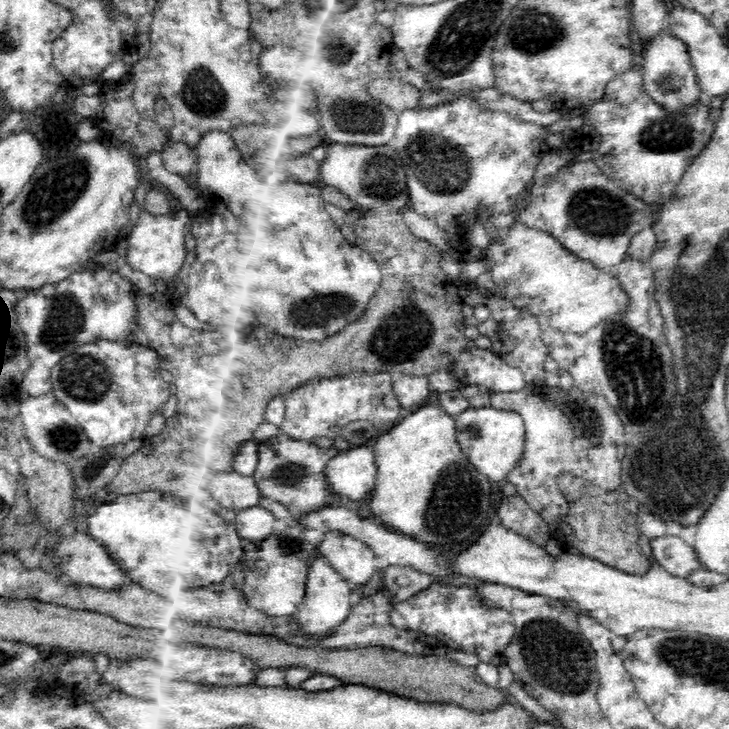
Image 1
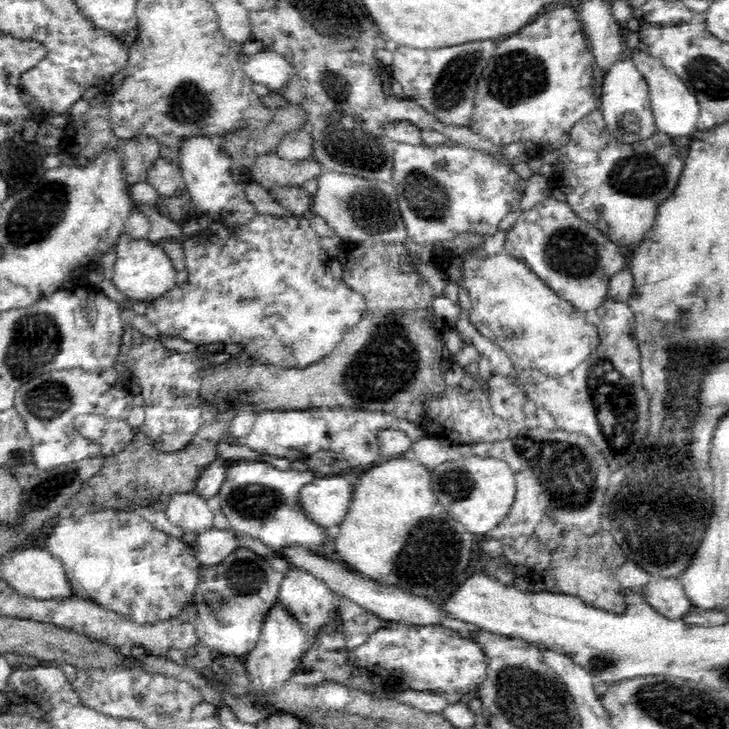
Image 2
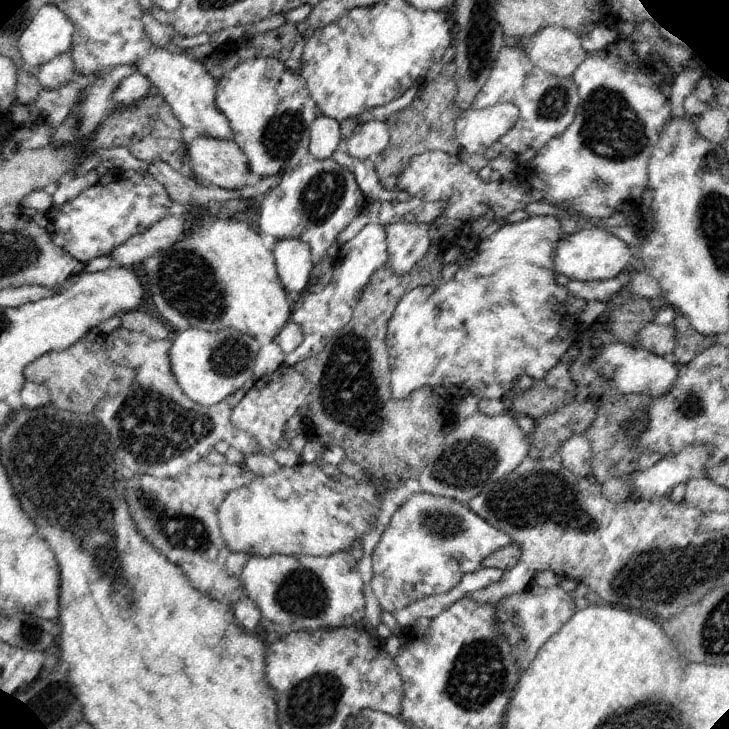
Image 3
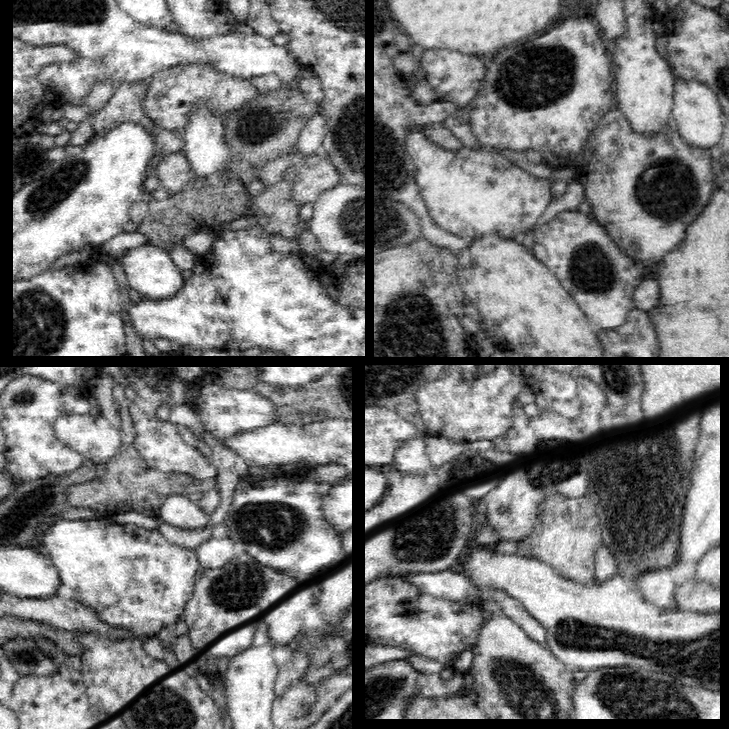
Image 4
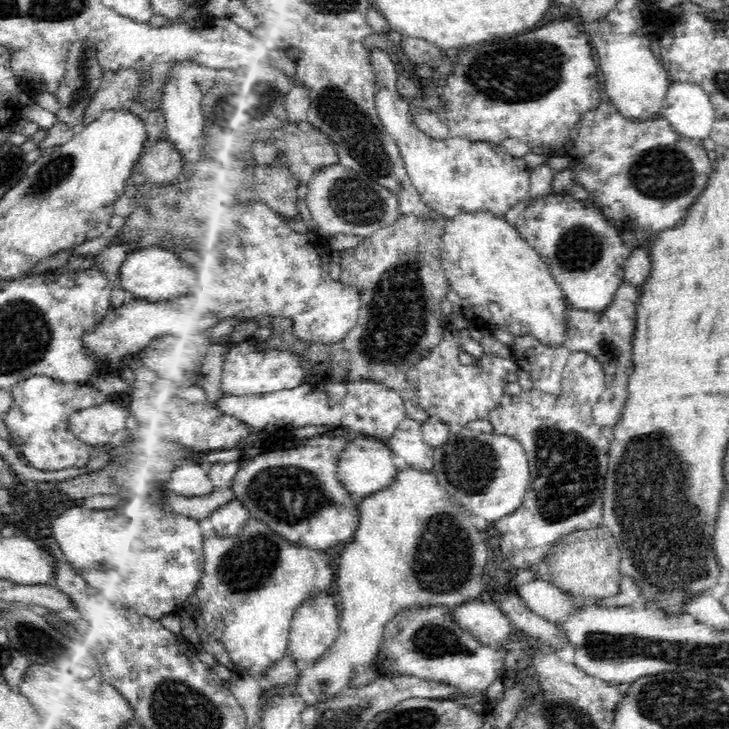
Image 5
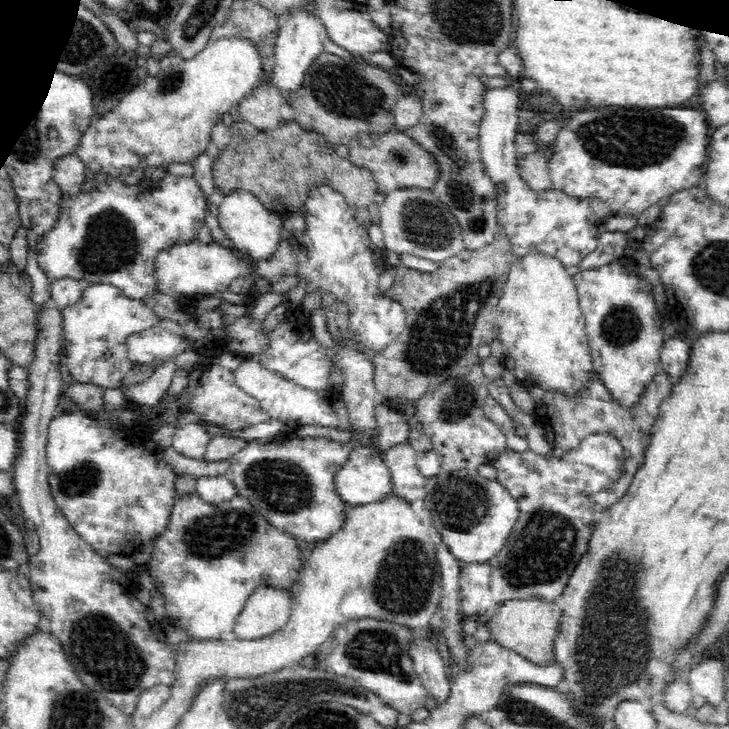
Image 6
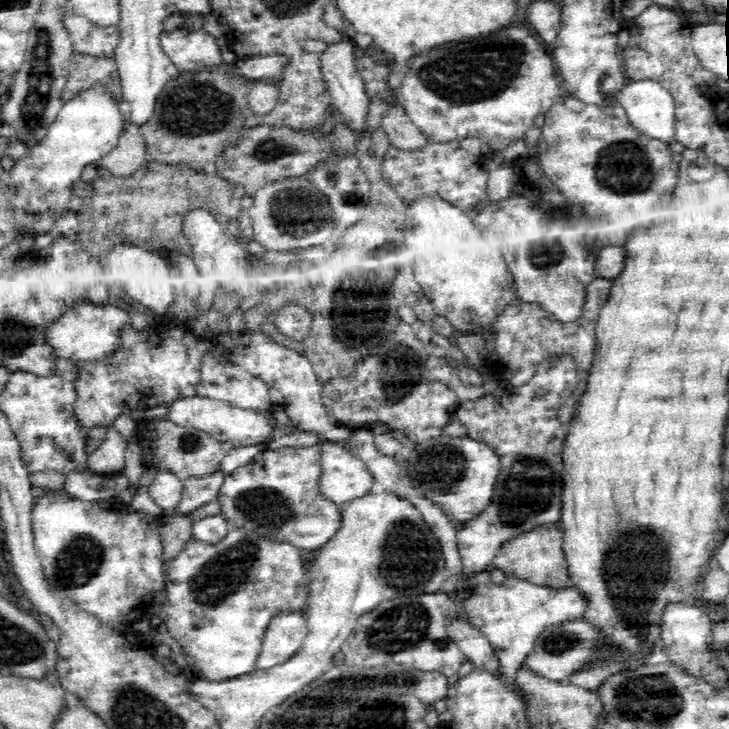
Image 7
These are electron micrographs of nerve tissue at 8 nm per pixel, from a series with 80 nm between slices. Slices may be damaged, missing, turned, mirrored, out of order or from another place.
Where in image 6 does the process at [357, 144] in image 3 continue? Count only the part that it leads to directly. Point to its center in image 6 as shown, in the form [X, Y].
[192, 440]

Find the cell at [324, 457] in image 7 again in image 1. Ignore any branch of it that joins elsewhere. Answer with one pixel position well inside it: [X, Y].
[353, 474]

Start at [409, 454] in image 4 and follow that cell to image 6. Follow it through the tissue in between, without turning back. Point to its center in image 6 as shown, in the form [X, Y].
[401, 458]

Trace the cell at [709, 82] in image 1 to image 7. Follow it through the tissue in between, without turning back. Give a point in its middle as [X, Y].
[651, 109]

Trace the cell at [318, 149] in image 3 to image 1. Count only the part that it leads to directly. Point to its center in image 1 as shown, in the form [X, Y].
[253, 524]

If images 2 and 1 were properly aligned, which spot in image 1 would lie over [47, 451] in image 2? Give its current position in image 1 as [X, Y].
[92, 428]

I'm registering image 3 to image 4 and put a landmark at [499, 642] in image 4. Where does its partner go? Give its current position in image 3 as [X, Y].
[37, 265]

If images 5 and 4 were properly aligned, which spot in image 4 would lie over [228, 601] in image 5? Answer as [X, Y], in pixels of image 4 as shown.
[213, 620]

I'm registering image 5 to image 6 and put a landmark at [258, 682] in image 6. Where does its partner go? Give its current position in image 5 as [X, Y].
[328, 704]

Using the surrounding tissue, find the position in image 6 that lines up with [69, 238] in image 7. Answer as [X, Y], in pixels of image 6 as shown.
[197, 169]

